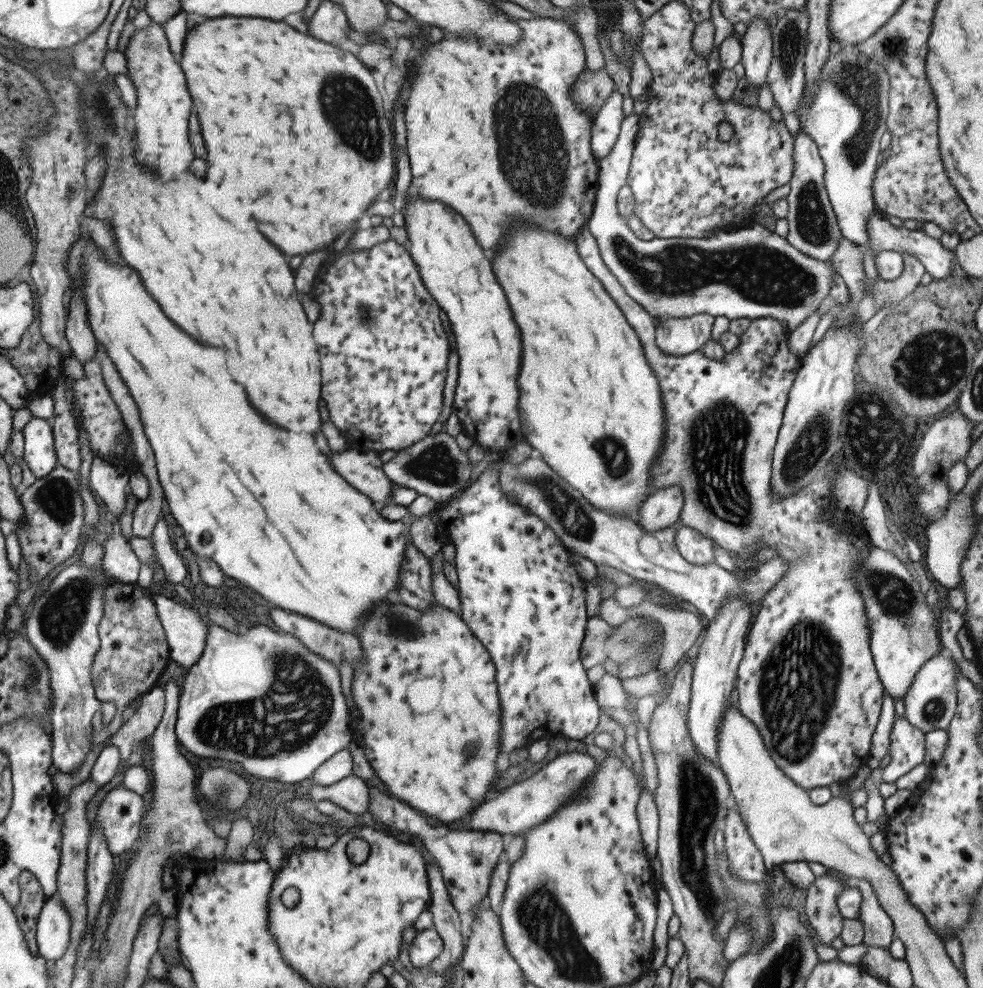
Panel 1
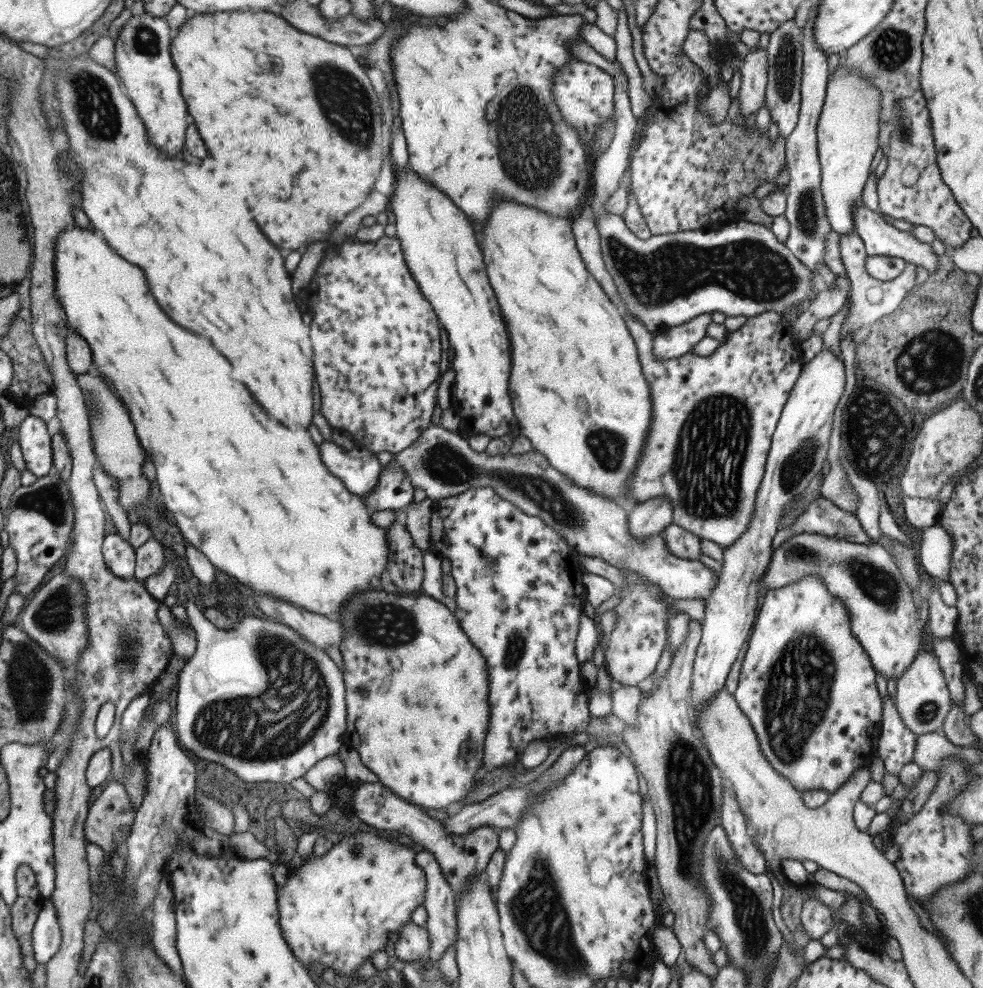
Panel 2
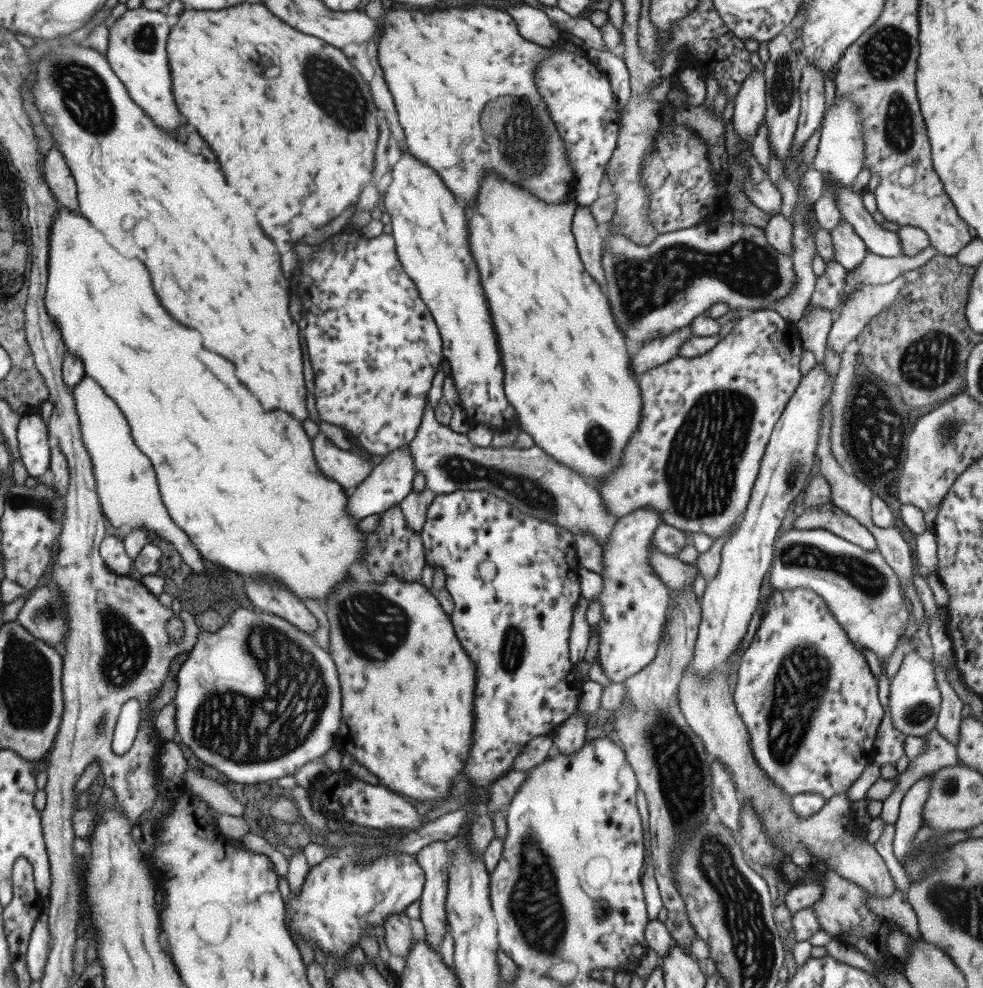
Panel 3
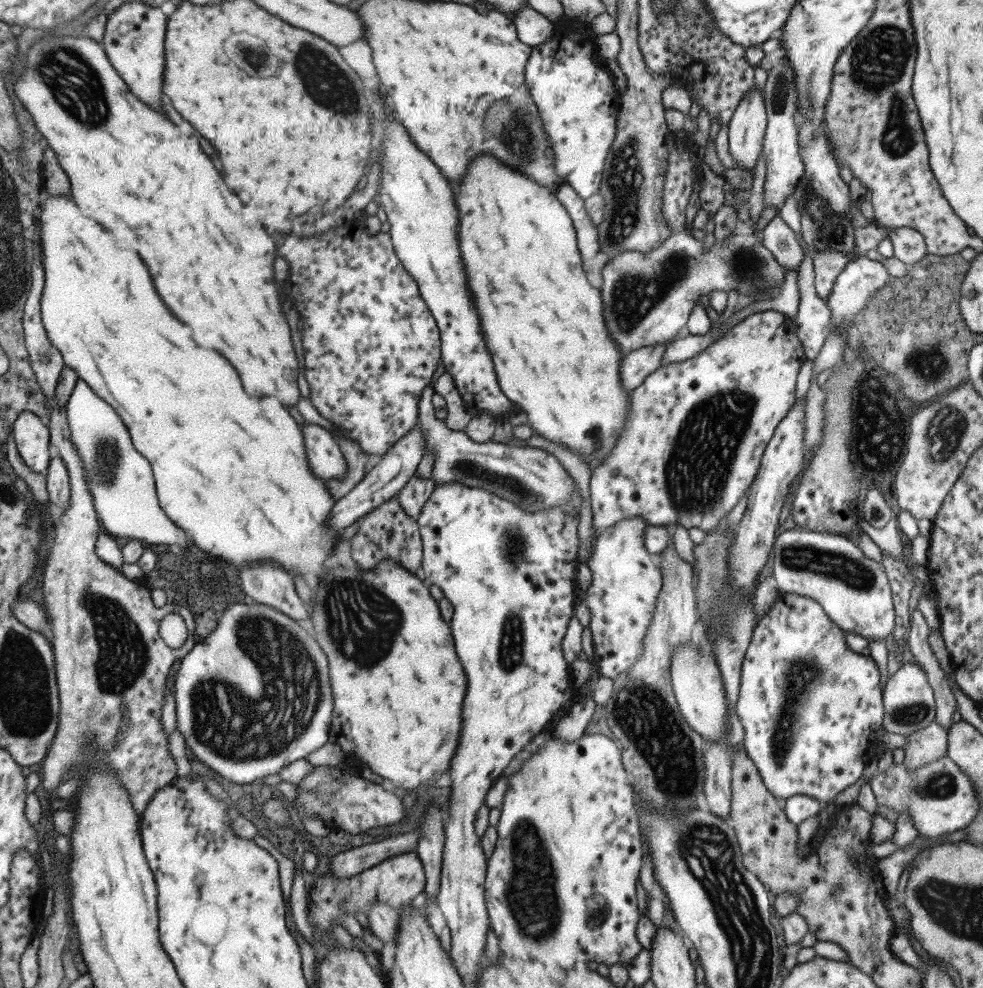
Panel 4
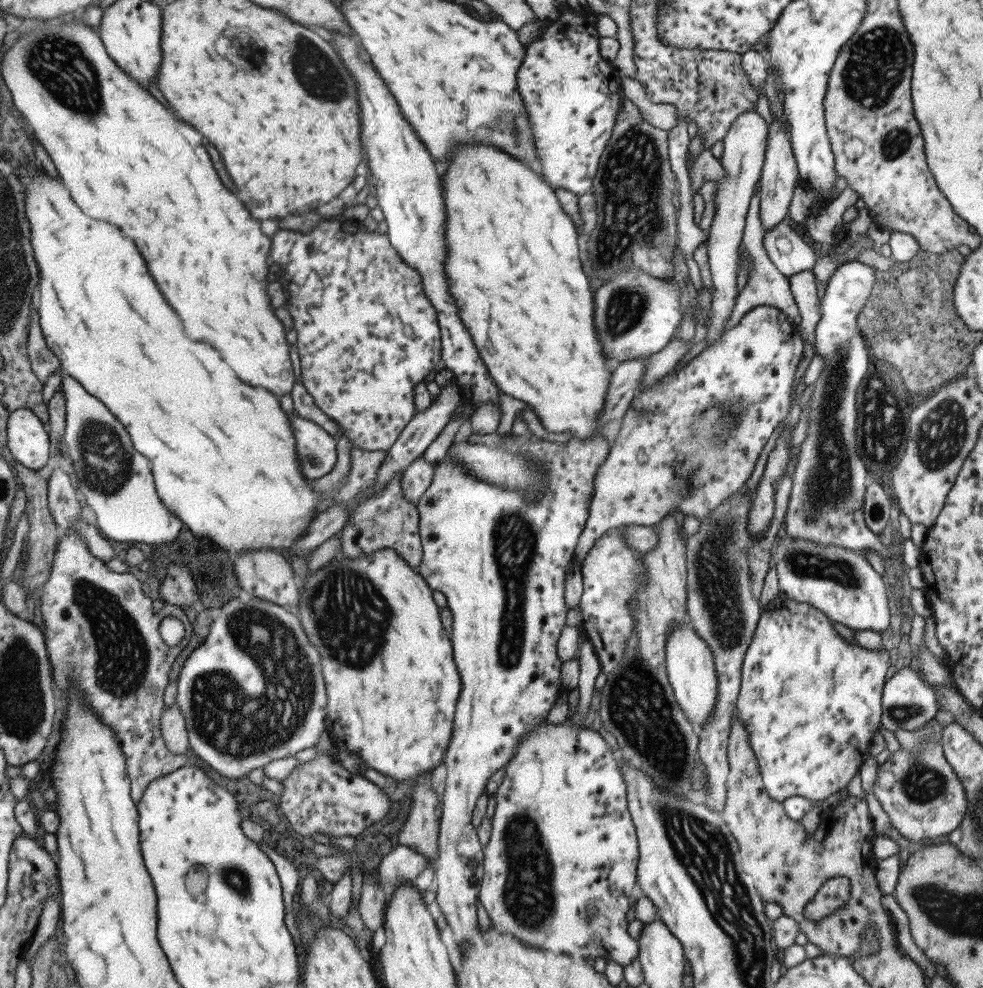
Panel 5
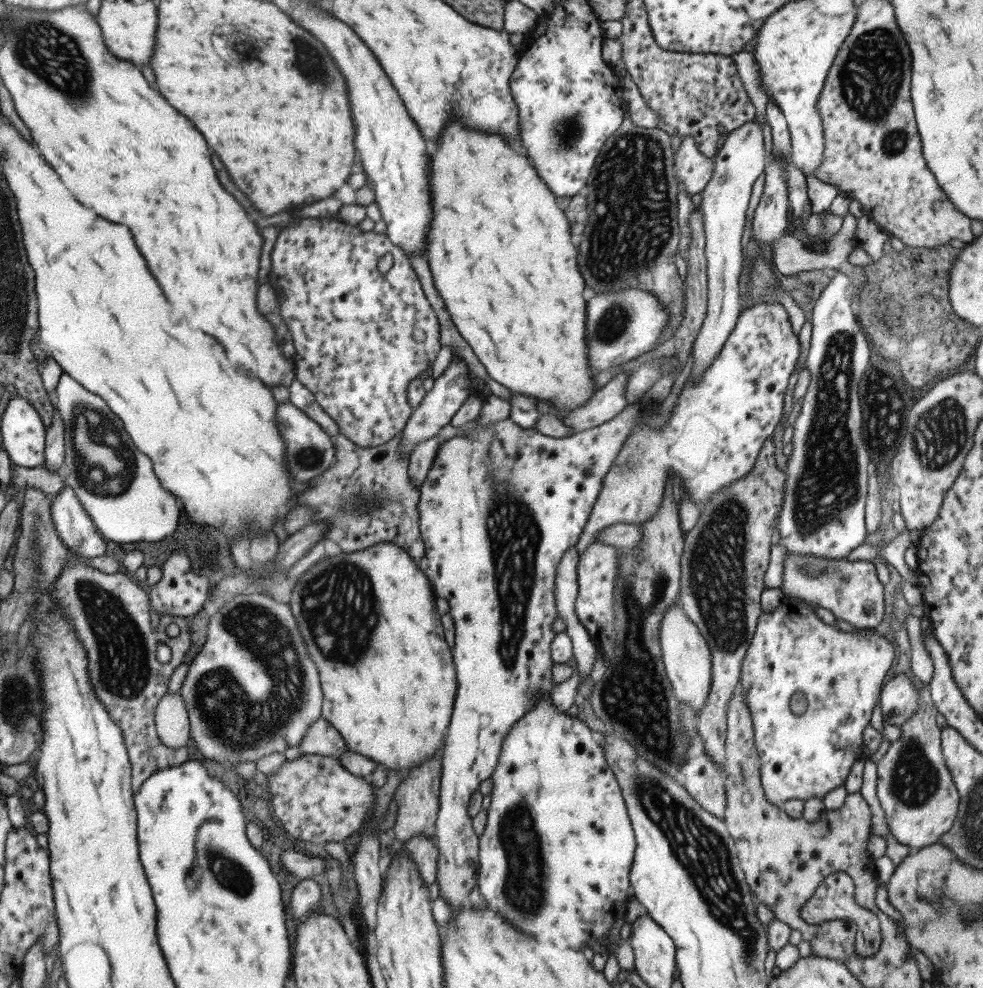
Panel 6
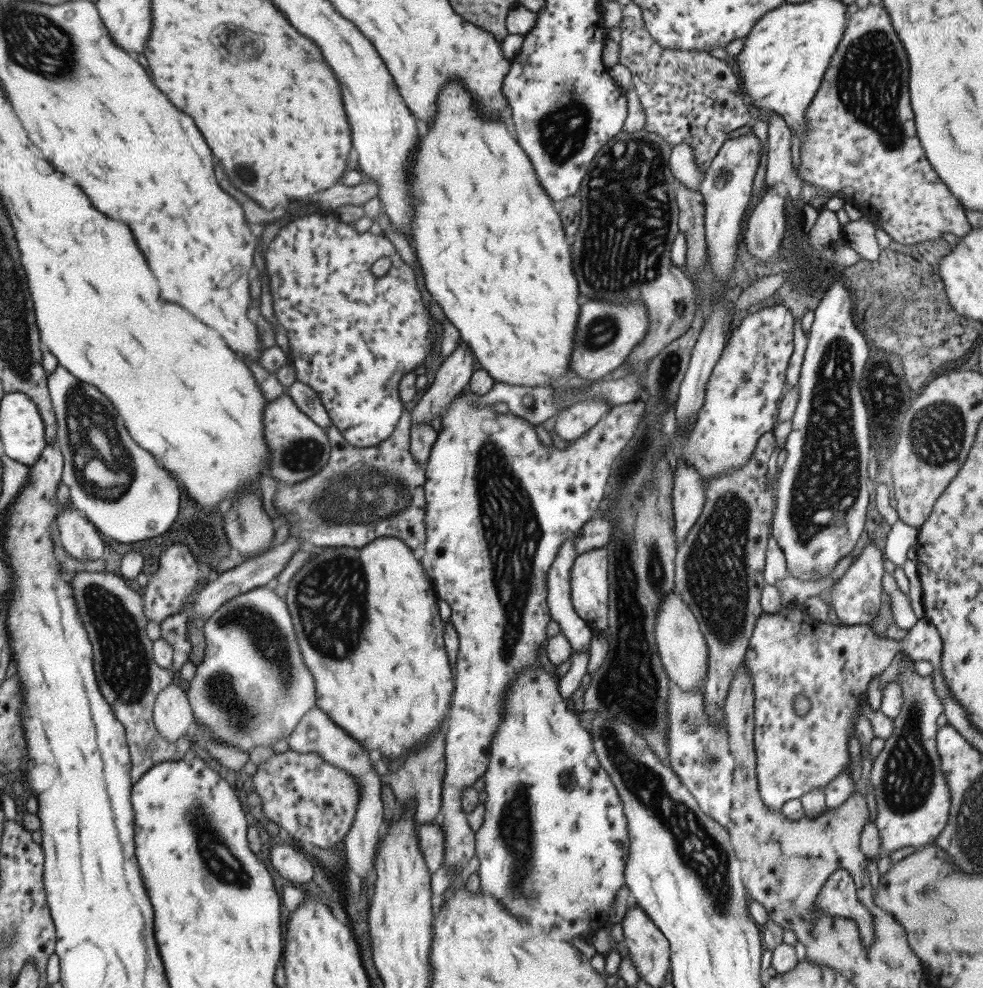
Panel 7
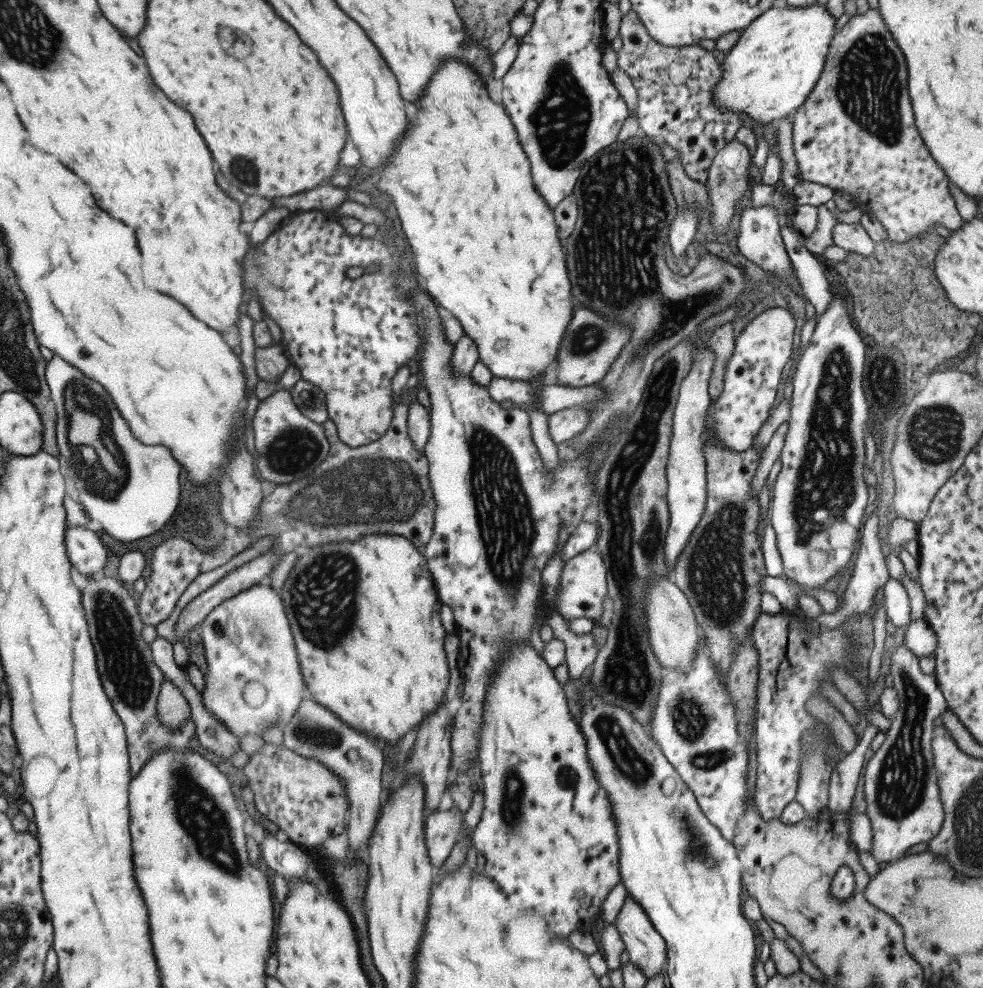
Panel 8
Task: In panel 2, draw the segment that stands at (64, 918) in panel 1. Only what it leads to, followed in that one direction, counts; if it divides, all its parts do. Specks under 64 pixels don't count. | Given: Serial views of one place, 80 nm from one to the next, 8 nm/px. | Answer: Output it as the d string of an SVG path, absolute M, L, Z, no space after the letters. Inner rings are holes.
M49 897L45 898L39 908L36 921L30 932L31 953L38 964L46 964L58 951L61 935L57 917Z

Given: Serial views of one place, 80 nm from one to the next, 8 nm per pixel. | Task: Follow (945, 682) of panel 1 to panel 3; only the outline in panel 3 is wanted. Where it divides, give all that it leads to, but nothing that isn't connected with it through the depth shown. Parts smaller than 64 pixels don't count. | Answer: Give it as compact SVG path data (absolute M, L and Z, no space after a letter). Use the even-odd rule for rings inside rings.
M908 648L897 673L888 681L887 708L893 728L905 735L923 736L935 726L940 700L939 690L933 679L933 667L915 650Z

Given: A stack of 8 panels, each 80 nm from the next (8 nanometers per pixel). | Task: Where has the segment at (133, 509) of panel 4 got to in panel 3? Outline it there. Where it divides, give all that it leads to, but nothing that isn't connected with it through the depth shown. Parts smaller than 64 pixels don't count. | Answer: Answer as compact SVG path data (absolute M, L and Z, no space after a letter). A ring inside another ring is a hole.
M88 376L72 387L72 403L77 414L80 439L91 461L95 493L99 498L103 517L113 528L124 529L124 532L134 528L151 530L159 539L175 547L181 560L191 568L191 572L201 572L201 556L186 534L167 515L167 510L161 503L152 464L134 445L129 425L119 407Z

